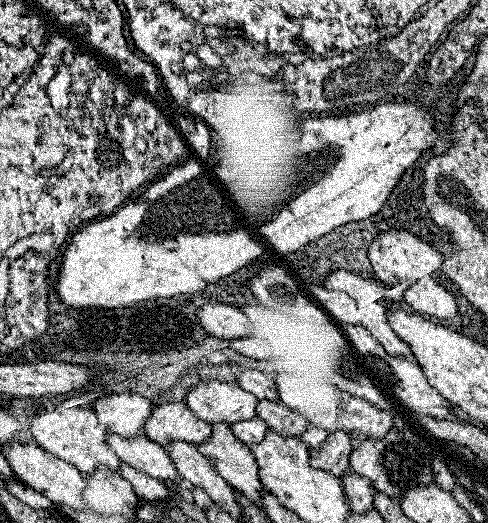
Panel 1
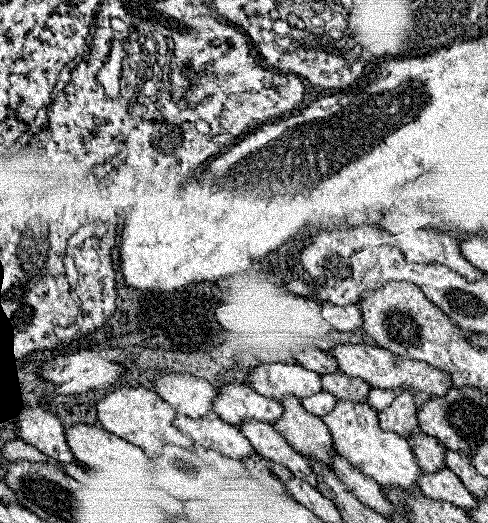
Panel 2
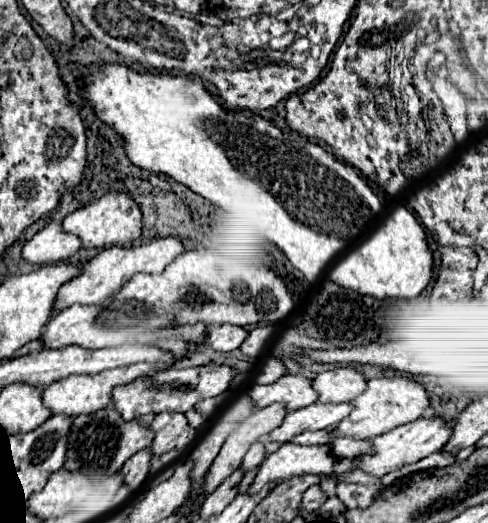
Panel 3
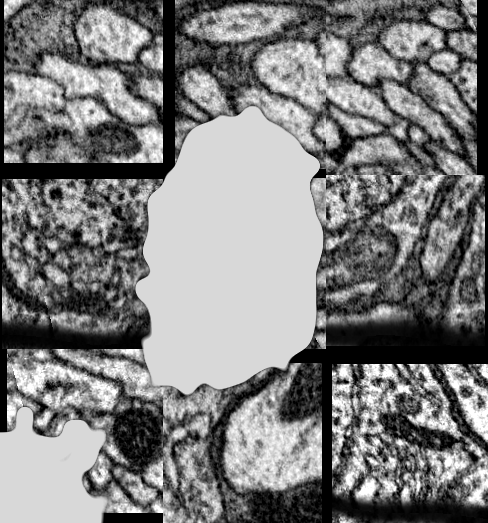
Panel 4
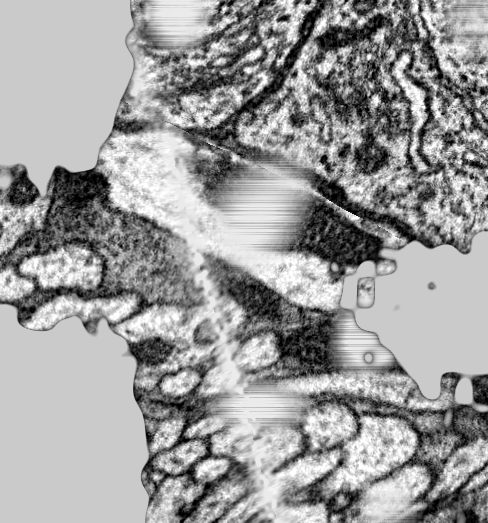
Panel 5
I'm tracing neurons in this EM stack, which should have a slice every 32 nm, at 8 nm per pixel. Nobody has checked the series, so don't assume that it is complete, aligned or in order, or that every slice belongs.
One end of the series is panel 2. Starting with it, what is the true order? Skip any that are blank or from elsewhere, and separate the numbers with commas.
2, 1, 4, 3, 5

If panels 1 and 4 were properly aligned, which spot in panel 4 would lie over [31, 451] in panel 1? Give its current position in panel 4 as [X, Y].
[250, 88]

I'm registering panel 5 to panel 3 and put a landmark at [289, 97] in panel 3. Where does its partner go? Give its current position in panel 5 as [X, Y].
[238, 113]

